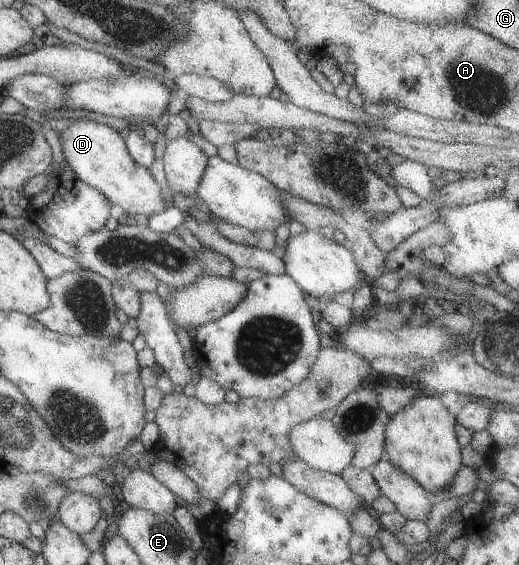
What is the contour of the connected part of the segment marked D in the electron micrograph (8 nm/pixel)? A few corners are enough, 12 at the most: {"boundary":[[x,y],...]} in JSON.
{"boundary":[[77,118],[58,132],[65,163],[113,208],[165,210],[155,171],[119,132]]}

